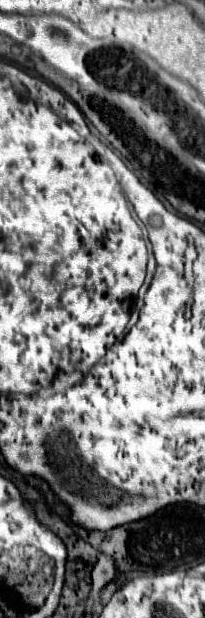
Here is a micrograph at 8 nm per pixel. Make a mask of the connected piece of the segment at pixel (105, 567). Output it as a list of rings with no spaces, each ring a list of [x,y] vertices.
[[[99,554],[97,564],[93,566],[93,572],[91,572],[91,596],[89,596],[91,602],[101,598],[101,592],[115,578],[115,572],[117,572],[115,560],[107,554]]]

